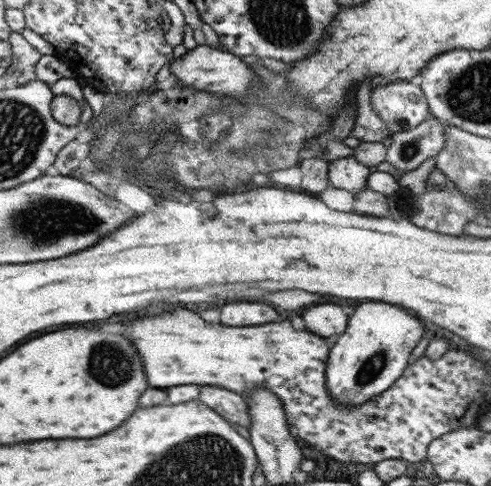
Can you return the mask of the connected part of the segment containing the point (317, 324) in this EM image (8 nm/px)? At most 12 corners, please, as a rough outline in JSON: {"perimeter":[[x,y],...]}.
{"perimeter":[[339,305],[303,313],[311,333],[334,341],[348,326]]}

